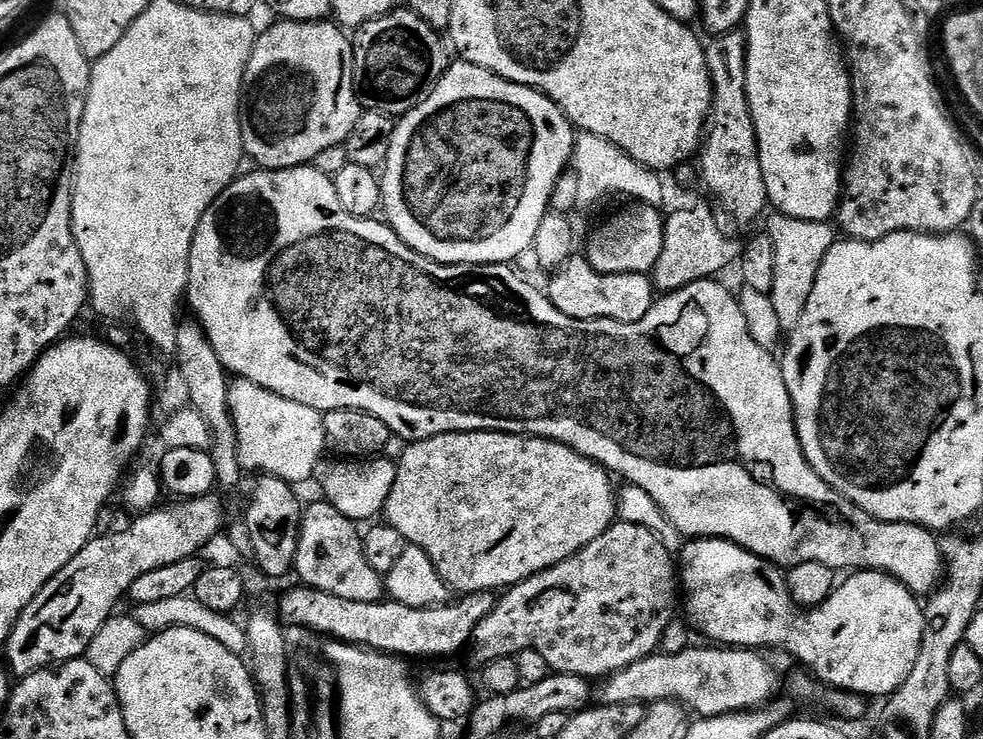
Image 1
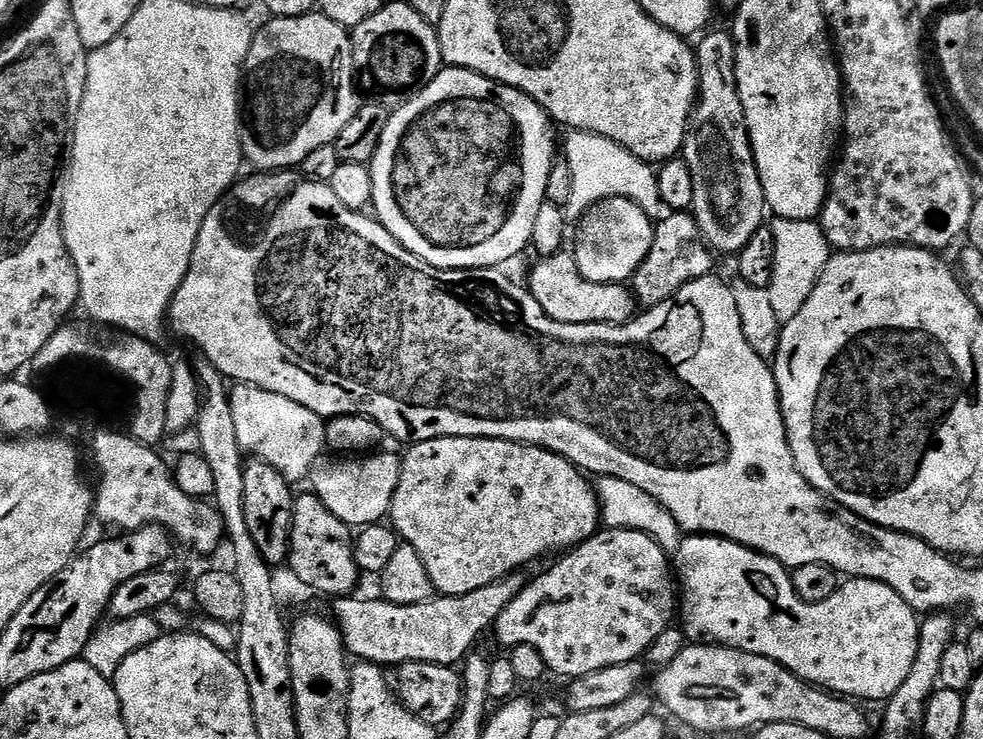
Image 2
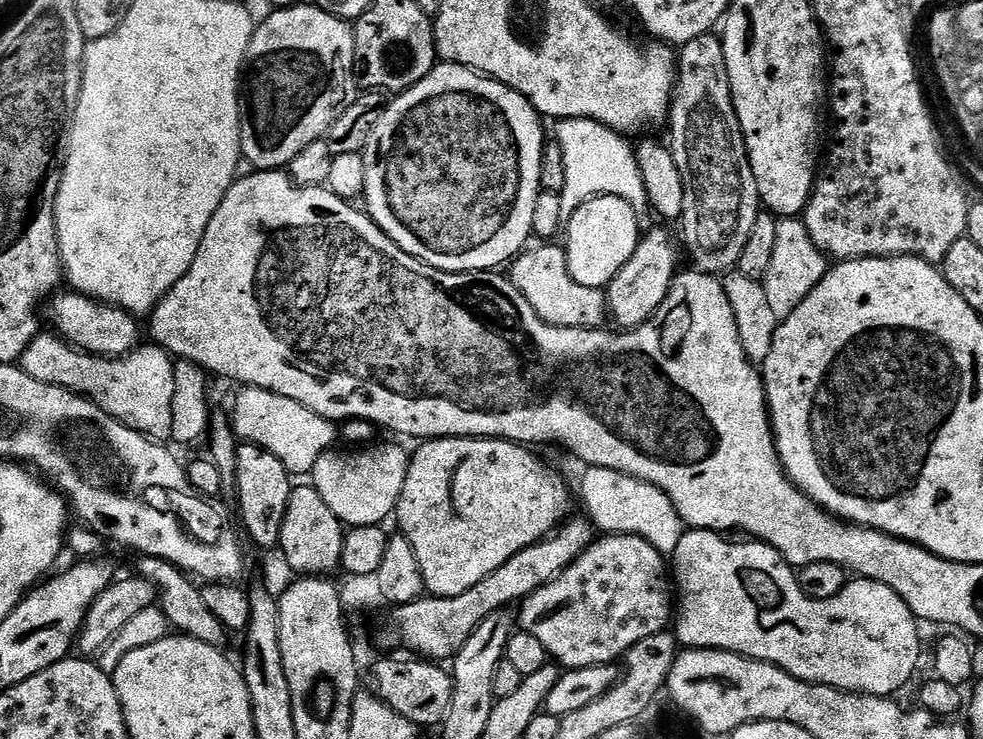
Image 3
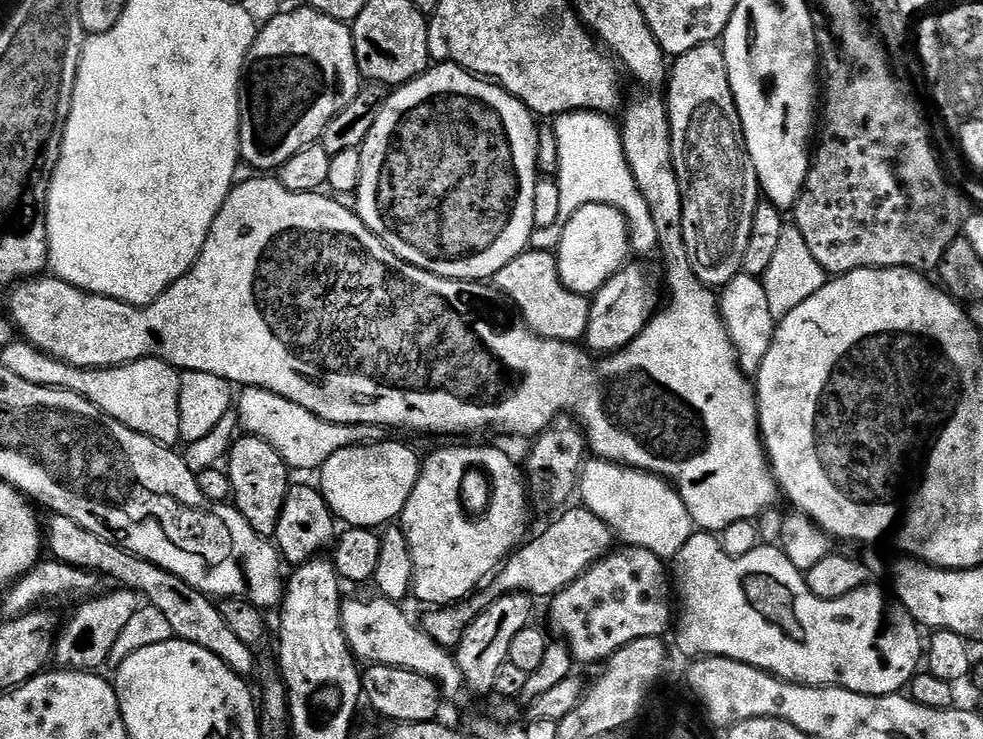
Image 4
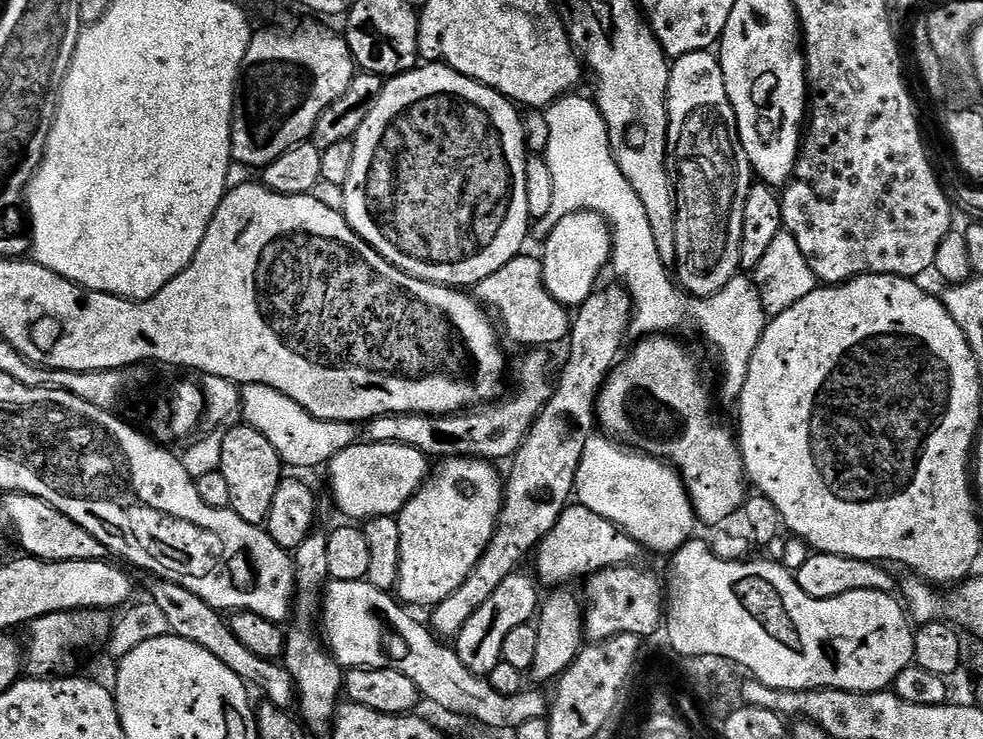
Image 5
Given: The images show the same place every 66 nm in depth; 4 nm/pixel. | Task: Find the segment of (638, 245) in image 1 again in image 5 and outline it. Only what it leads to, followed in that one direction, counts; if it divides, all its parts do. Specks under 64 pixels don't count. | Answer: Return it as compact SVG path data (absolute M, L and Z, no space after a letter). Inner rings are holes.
M572 212L551 225L550 231L542 255L544 285L565 308L579 309L592 295L600 271L609 267L612 258L612 233L608 221L596 212Z

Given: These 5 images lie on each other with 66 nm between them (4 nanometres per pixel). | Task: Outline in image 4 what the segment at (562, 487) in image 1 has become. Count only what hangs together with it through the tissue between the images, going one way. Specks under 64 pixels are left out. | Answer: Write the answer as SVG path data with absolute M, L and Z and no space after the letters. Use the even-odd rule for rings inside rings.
M460 444L457 448L440 448L437 452L432 452L427 457L426 455L423 457L422 463L420 465L420 473L418 474L416 481L414 482L414 488L410 490L410 496L408 501L404 506L404 511L400 513L398 517L399 527L404 530L404 537L406 538L406 542L408 543L408 549L410 550L410 558L412 559L412 590L411 595L413 597L417 596L418 599L421 600L422 603L428 604L427 606L451 606L453 604L459 604L461 600L465 599L469 594L477 591L499 569L500 565L504 563L505 560L508 559L510 553L513 551L513 548L523 539L524 534L522 532L526 528L526 496L522 492L524 491L524 484L522 481L522 472L516 469L516 464L511 460L510 457L507 456L506 453L503 452L500 448L467 448L466 445Z

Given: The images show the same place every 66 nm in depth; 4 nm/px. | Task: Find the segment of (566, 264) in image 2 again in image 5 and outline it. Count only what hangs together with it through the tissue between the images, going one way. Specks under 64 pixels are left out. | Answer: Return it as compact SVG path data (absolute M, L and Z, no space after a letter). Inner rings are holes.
M521 254L519 256L515 256L513 260L511 260L510 262L506 262L506 266L502 266L502 270L498 270L494 274L490 274L490 278L486 278L480 284L475 285L474 296L475 296L475 299L480 301L481 305L487 306L489 309L497 308L497 310L500 311L501 321L499 320L499 323L502 325L502 328L503 328L502 323L504 323L504 328L506 331L508 331L509 338L512 339L513 342L516 344L528 344L524 346L548 346L544 344L556 344L559 342L560 339L561 339L560 340L560 343L561 343L561 341L563 341L565 337L569 335L569 332L570 332L569 309L565 308L563 304L560 304L559 302L557 302L557 300L553 298L553 296L551 296L551 294L548 292L547 286L544 285L544 266L543 266L543 263L541 263L541 261L537 259L537 257L535 260L534 257L527 256L527 254Z

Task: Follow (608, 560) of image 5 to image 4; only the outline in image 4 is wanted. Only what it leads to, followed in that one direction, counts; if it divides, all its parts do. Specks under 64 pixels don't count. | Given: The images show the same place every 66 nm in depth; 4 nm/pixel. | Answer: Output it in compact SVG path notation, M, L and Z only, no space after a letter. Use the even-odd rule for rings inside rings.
M575 507L562 513L545 532L538 533L533 540L525 539L500 565L486 586L471 593L459 604L433 607L429 611L432 613L422 621L424 633L441 647L455 649L474 618L478 618L478 614L482 614L482 610L486 610L486 606L490 606L490 602L494 602L499 596L511 592L527 592L533 598L554 597L566 586L570 586L570 582L581 576L591 564L596 564L609 555L614 548L612 531L588 508Z

